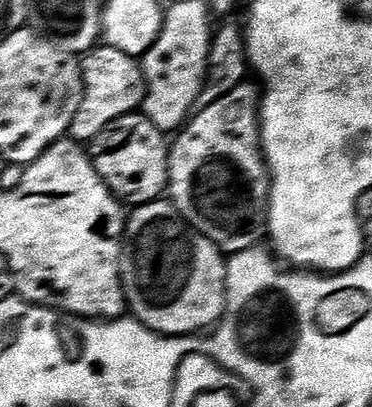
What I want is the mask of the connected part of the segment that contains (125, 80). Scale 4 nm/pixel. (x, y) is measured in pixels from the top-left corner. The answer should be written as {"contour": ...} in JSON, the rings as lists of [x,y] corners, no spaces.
{"contour":[[[99,45],[81,56],[82,64],[82,100],[76,117],[72,117],[69,138],[76,143],[89,145],[95,137],[104,133],[112,121],[125,115],[133,115],[146,100],[146,78],[142,64],[135,56],[120,53],[120,49]]]}

